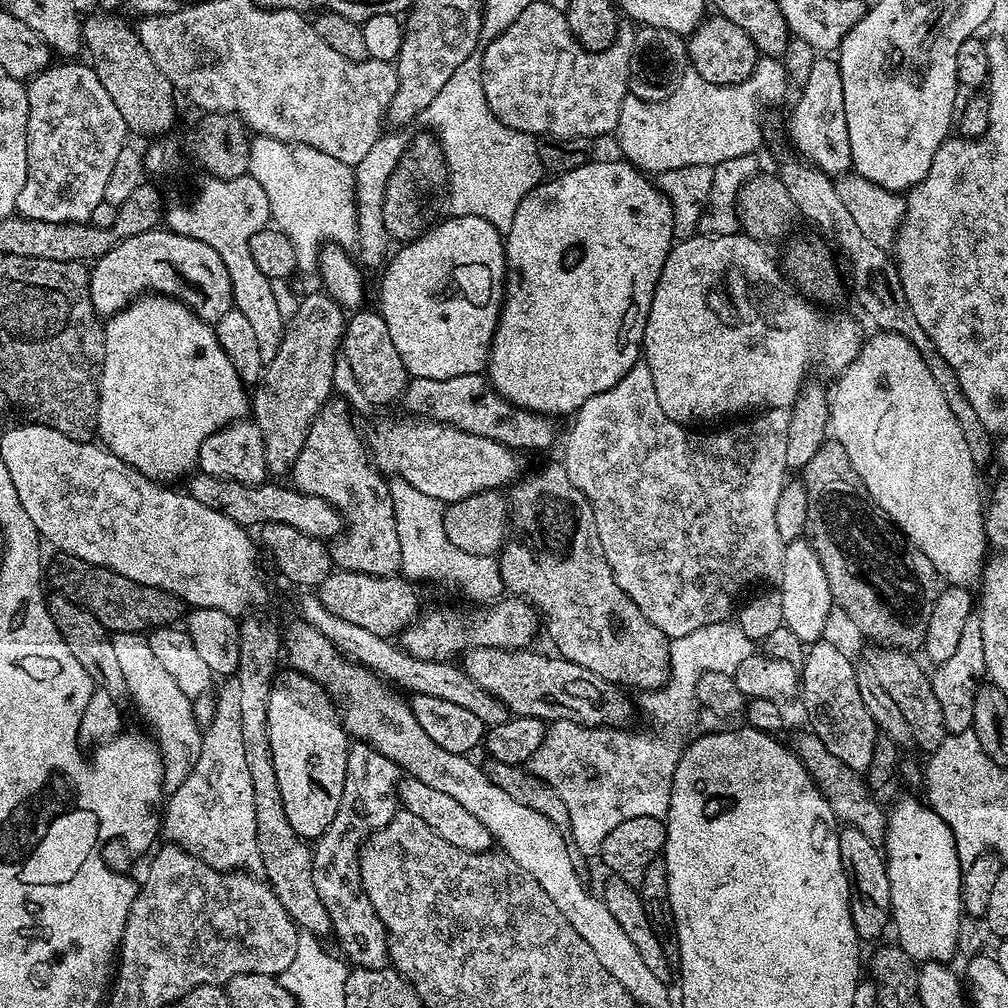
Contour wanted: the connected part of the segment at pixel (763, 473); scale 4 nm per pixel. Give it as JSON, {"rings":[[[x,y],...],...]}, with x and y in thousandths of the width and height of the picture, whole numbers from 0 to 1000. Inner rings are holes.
{"rings":[[[636,359],[616,375],[605,387],[597,391],[589,391],[574,405],[566,418],[567,426],[563,429],[563,441],[560,444],[558,459],[560,465],[565,470],[565,478],[581,490],[585,502],[589,506],[589,518],[593,518],[593,534],[597,538],[597,550],[601,550],[601,558],[605,558],[605,565],[609,565],[609,573],[617,585],[657,625],[664,636],[677,633],[677,629],[686,629],[688,625],[696,625],[696,621],[705,619],[717,619],[722,611],[731,602],[732,596],[739,590],[745,579],[753,575],[762,575],[773,572],[776,565],[776,554],[778,553],[778,541],[780,537],[776,530],[772,530],[772,494],[776,490],[783,464],[780,462],[780,442],[782,441],[782,428],[784,427],[784,408],[780,405],[763,405],[739,416],[730,419],[727,425],[718,425],[715,429],[692,431],[684,424],[661,415],[661,407],[653,399],[653,391],[649,391],[649,375],[645,375],[645,367],[642,361]]]}

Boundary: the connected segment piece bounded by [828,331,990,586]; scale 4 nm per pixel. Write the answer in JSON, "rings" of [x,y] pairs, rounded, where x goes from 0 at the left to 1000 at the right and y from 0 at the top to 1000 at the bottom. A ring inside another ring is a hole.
{"rings":[[[870,328],[869,333],[865,333],[856,338],[853,342],[851,355],[843,359],[843,363],[832,370],[829,386],[826,384],[821,398],[821,416],[823,418],[823,429],[830,438],[839,446],[843,454],[843,462],[855,474],[859,482],[861,492],[865,495],[866,501],[872,504],[890,524],[893,525],[898,537],[906,540],[927,562],[927,565],[932,569],[934,576],[944,581],[964,581],[964,578],[972,571],[972,566],[976,563],[976,547],[981,547],[980,531],[976,529],[976,505],[978,503],[977,493],[972,493],[972,472],[970,462],[966,454],[962,454],[962,446],[958,442],[958,435],[954,435],[954,426],[950,424],[950,418],[946,411],[942,411],[942,403],[938,403],[938,395],[935,395],[935,387],[931,379],[927,379],[927,371],[923,371],[923,363],[915,355],[915,351],[897,333],[892,333],[886,329]]]}

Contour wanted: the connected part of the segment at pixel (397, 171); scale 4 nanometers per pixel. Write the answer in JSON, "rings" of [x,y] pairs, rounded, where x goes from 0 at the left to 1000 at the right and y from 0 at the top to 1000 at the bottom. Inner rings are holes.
{"rings":[[[420,134],[407,139],[383,181],[379,216],[386,235],[390,239],[397,238],[393,240],[413,238],[420,230],[425,229],[434,221],[438,213],[437,206],[438,210],[442,202],[444,162],[440,159],[440,150],[432,134]]]}

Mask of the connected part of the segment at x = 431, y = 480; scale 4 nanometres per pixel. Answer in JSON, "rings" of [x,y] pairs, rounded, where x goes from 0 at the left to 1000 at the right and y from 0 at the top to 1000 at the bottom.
{"rings":[[[400,415],[401,417],[385,417],[377,421],[369,430],[364,430],[363,439],[367,445],[367,451],[374,464],[382,470],[407,478],[413,486],[419,486],[419,490],[427,490],[427,494],[436,496],[441,501],[466,494],[475,488],[487,488],[500,486],[517,475],[521,467],[517,449],[510,444],[498,442],[498,438],[490,438],[486,435],[478,435],[474,431],[459,429],[448,425],[444,421],[433,421],[430,417],[418,417],[416,415]]]}

